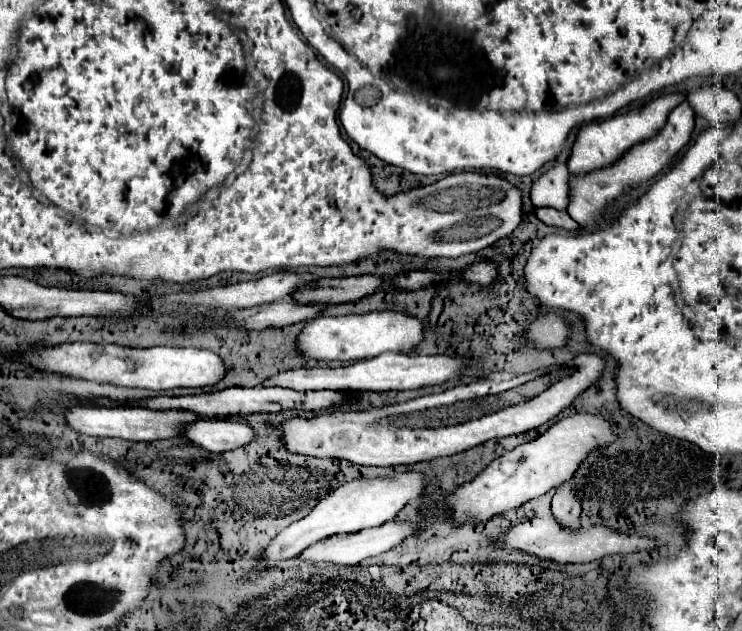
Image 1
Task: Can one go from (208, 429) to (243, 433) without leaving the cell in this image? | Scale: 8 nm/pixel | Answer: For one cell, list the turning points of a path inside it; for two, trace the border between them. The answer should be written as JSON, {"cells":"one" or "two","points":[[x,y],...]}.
{"cells":"one","points":[[226,429]]}

